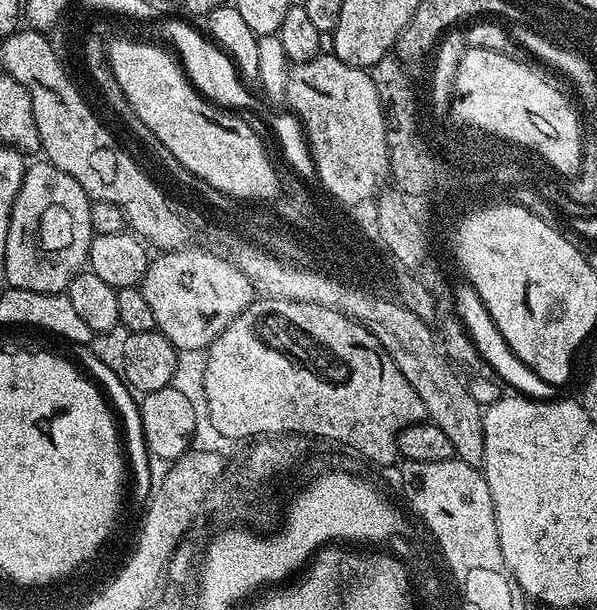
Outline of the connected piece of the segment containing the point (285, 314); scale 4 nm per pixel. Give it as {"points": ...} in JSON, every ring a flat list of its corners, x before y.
{"points":[[254,298,253,304,219,333,205,357,205,407,209,410,210,425,225,439,249,441,255,431,317,432,348,440,370,464,385,467,398,462,397,438,404,427,426,418,419,393,411,389,411,381,399,373,399,365,391,361,383,345,362,323,354,323,333,307,290,299]]}

